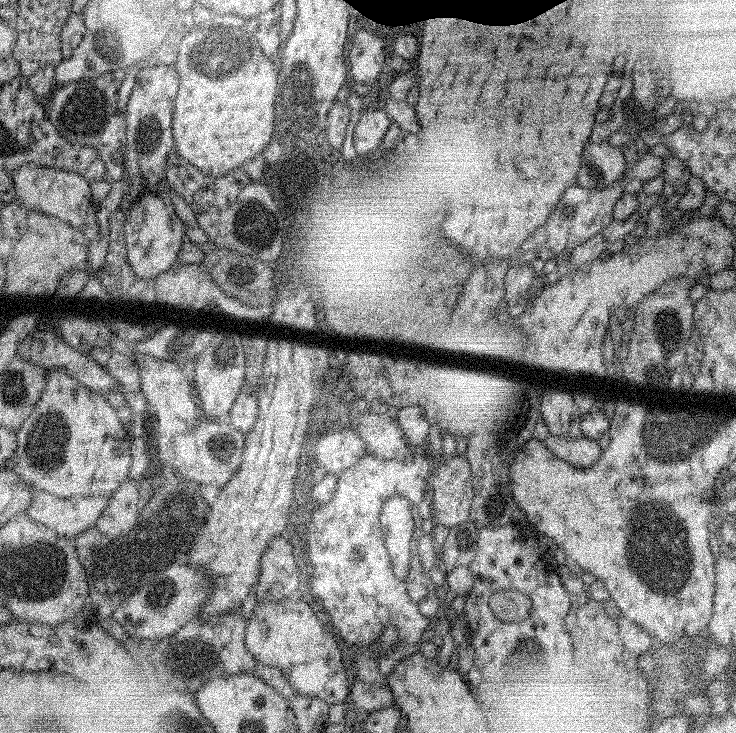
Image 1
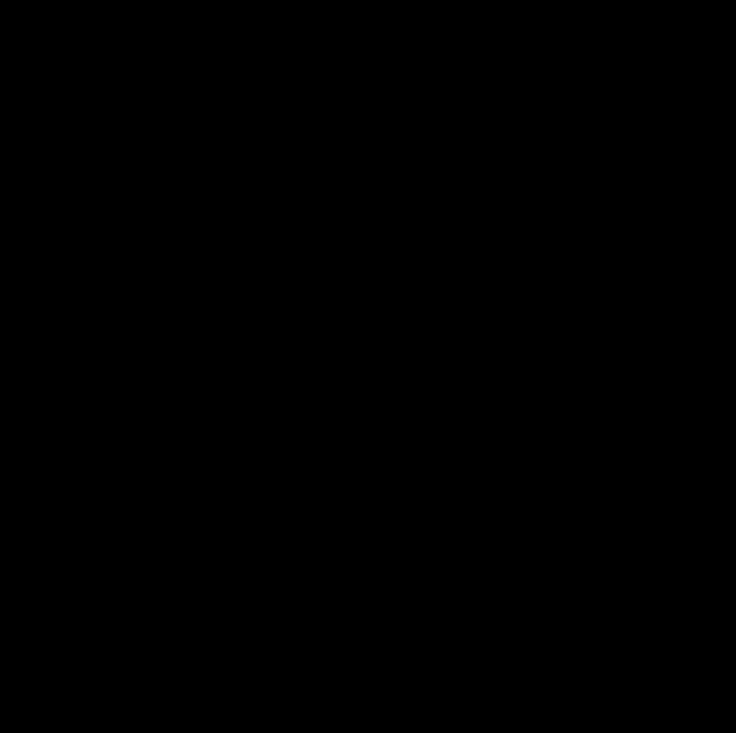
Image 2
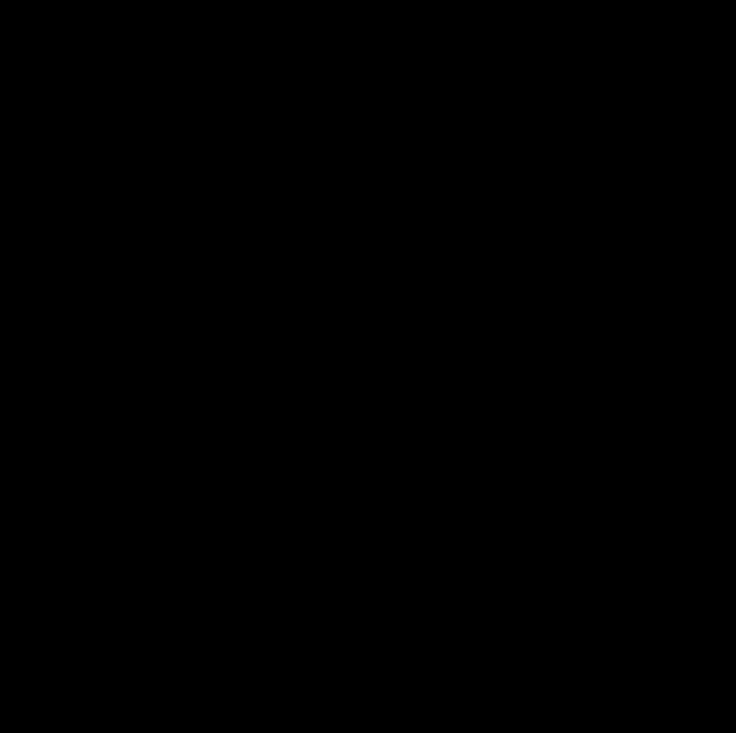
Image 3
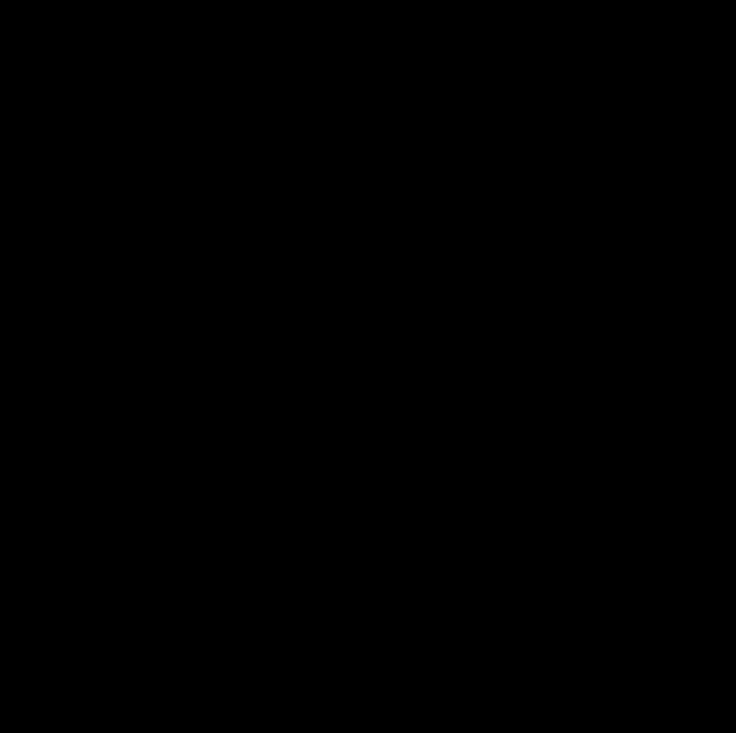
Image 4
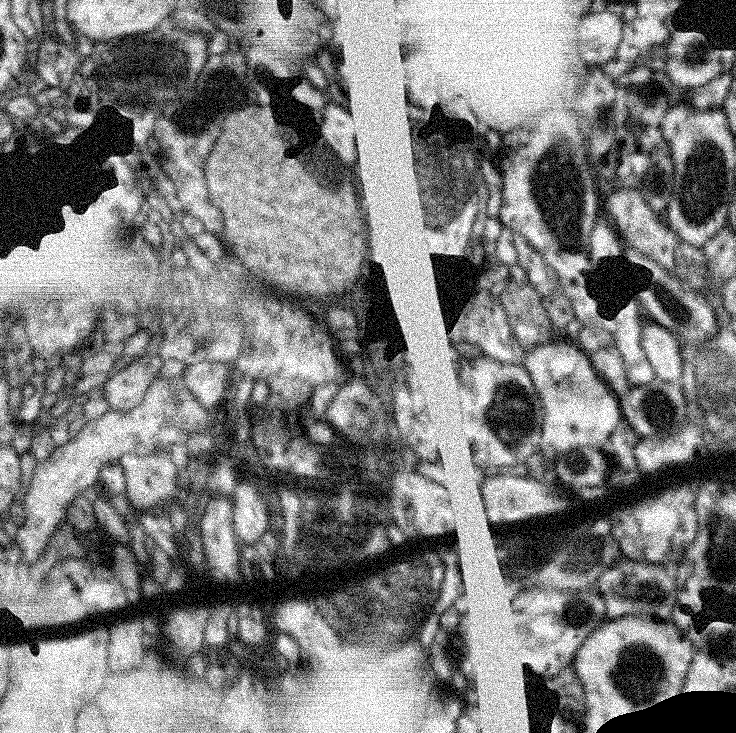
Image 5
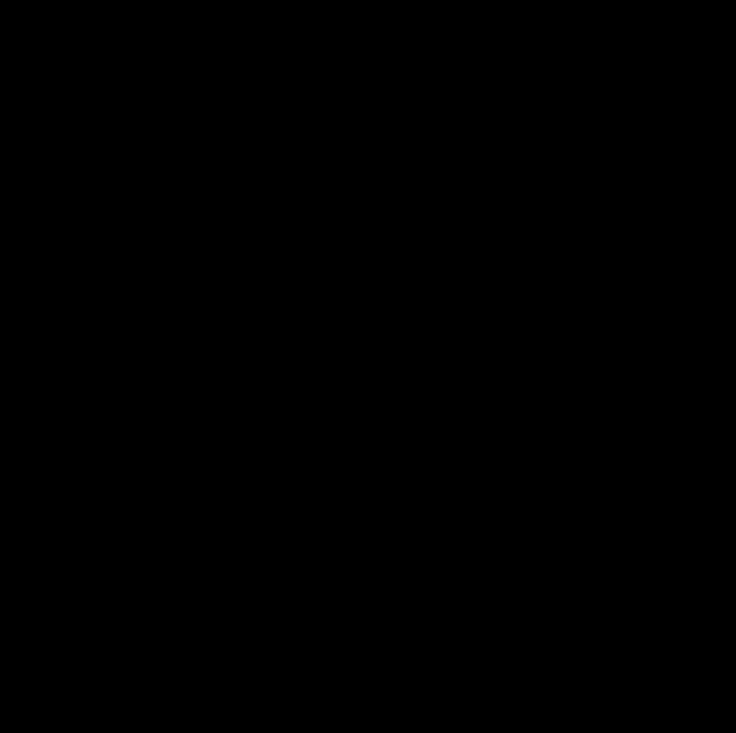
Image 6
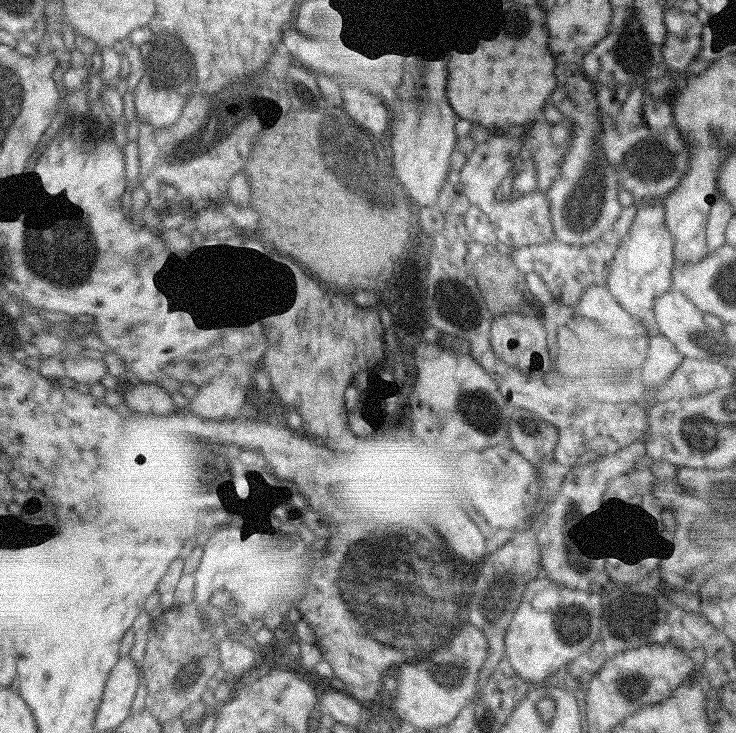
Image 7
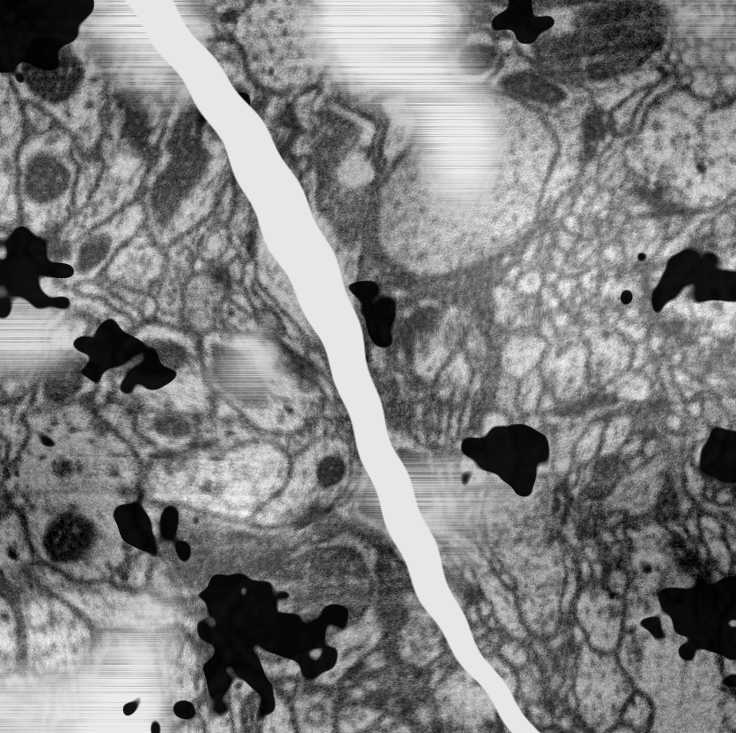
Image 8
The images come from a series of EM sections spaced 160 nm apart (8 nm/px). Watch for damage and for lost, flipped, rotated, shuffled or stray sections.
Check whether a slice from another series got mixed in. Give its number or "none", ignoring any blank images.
none

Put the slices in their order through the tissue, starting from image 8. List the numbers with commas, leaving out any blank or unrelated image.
8, 5, 7, 1

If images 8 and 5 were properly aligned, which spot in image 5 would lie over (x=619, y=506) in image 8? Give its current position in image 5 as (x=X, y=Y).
(x=110, y=541)

